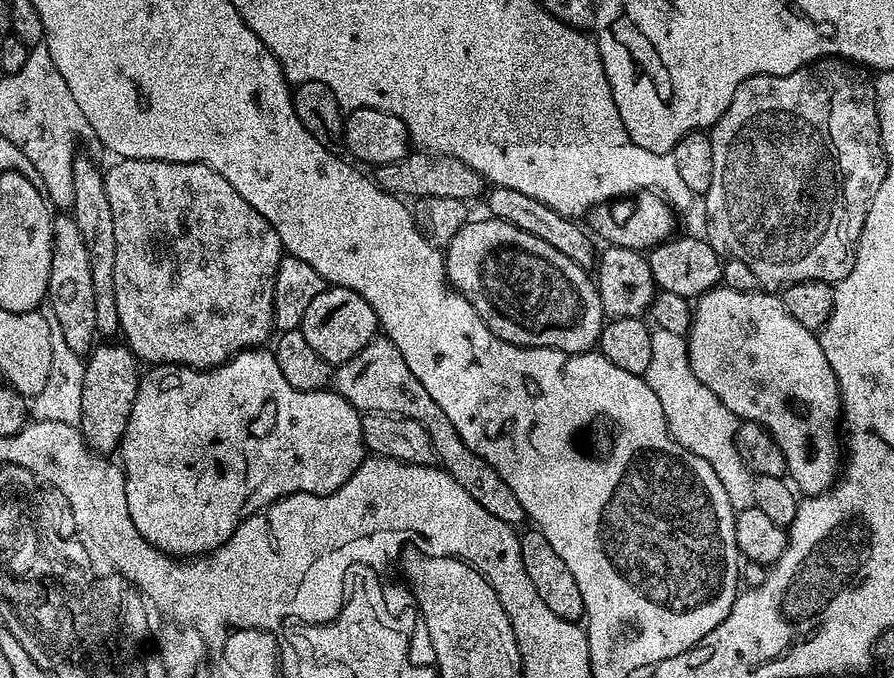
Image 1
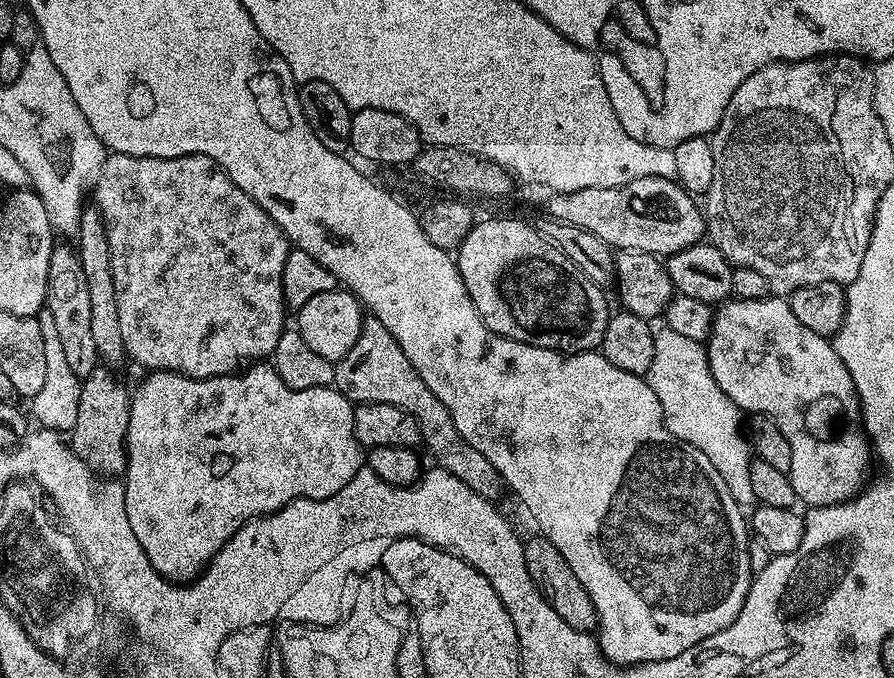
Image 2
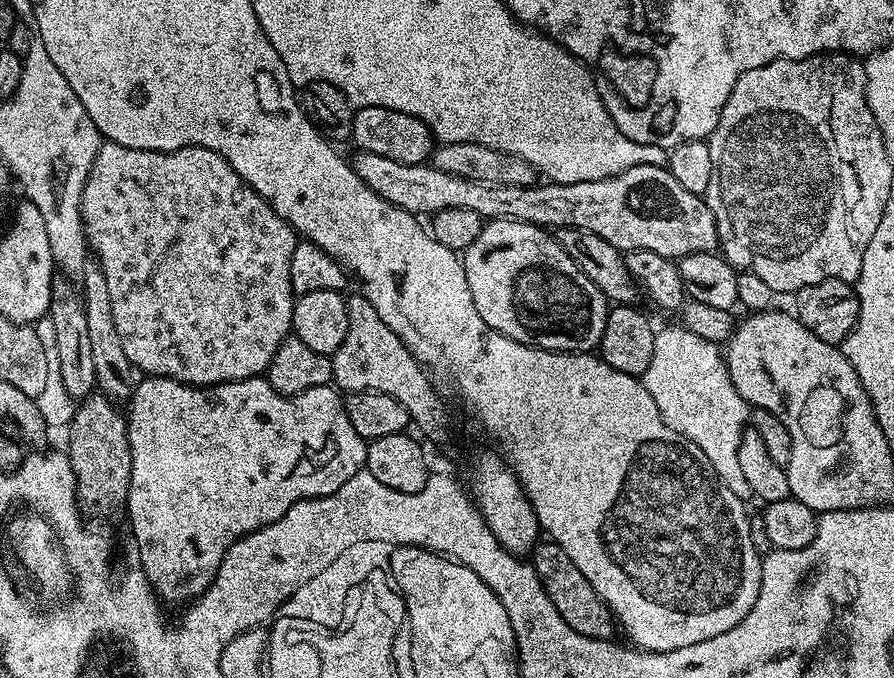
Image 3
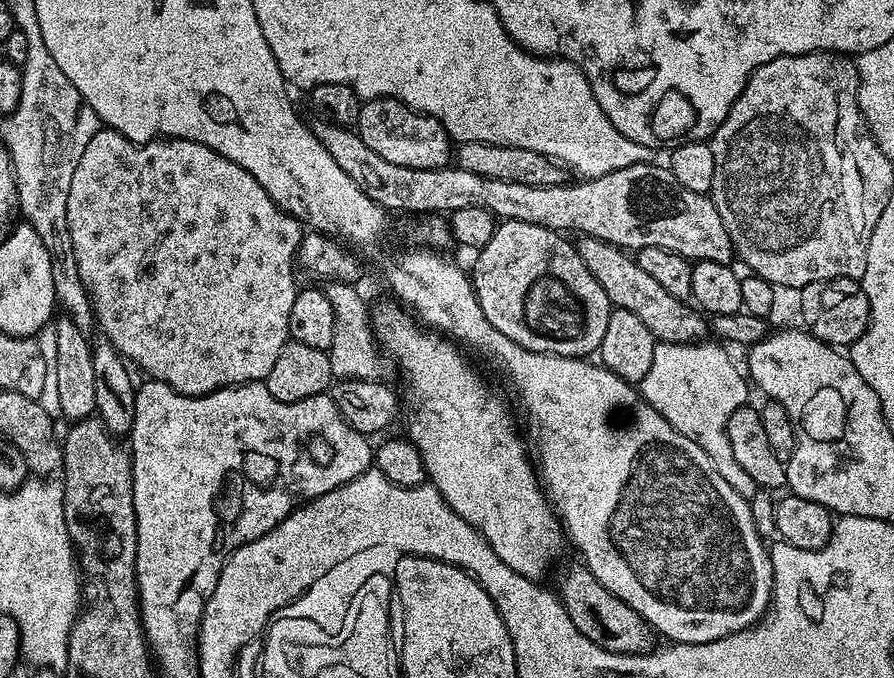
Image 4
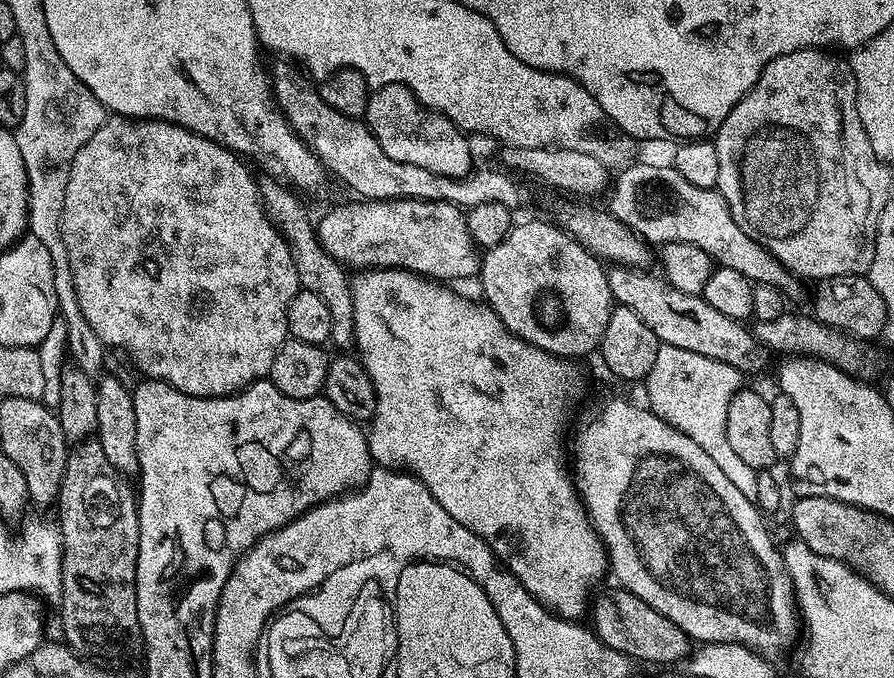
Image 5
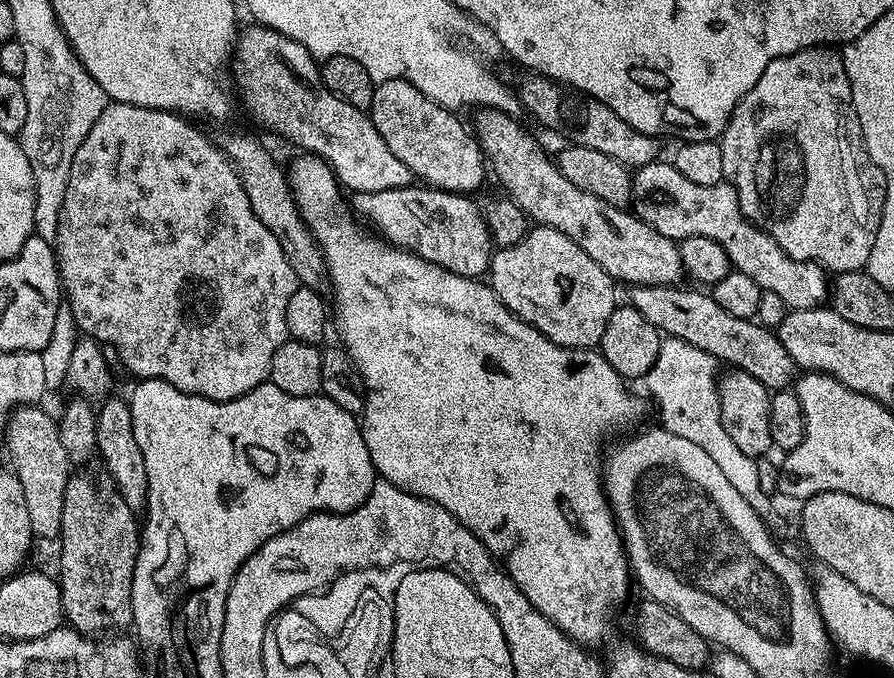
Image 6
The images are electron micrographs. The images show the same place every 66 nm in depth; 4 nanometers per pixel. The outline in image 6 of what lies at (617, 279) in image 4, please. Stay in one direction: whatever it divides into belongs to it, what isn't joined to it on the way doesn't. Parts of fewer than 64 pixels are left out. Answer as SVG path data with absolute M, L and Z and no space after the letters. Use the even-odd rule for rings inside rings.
M637 284L629 291L632 293L629 294L627 303L636 308L638 314L646 318L646 322L659 328L665 337L673 336L698 346L698 350L706 350L706 354L710 354L716 361L724 363L725 360L733 369L758 378L758 382L762 382L762 386L769 390L784 390L793 383L798 372L796 363L773 329L765 328L756 320L734 318L734 314L722 310L722 306L718 306L718 302L714 302L707 291L684 287Z

